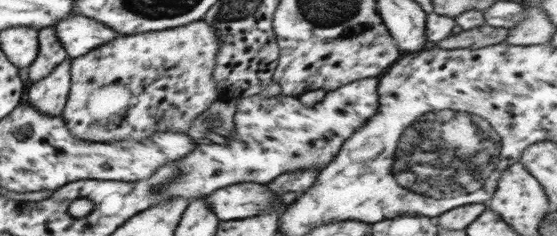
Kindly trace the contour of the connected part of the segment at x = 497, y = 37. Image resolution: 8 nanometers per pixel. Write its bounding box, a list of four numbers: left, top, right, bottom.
[434,24,510,50]

